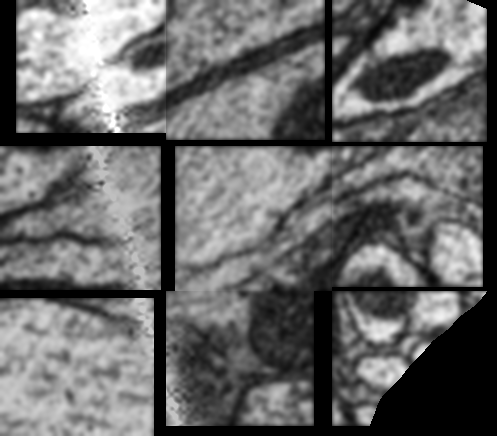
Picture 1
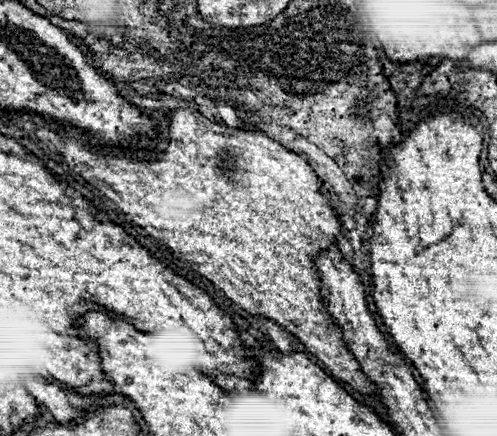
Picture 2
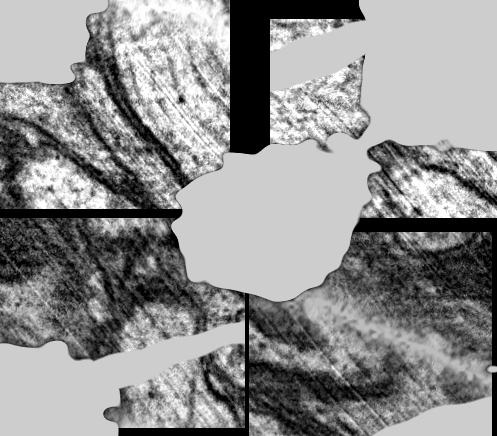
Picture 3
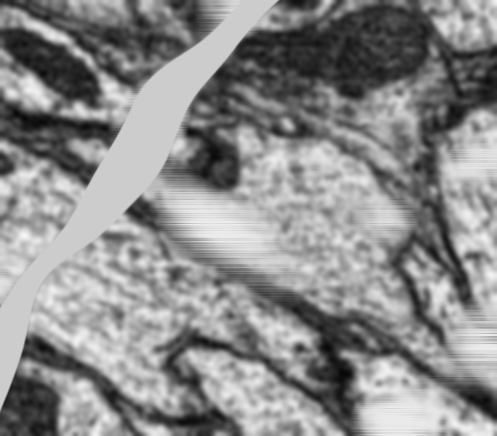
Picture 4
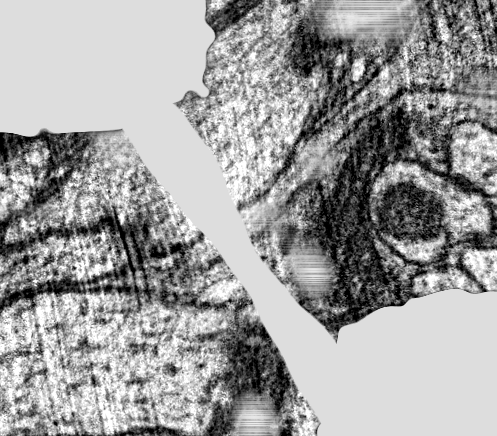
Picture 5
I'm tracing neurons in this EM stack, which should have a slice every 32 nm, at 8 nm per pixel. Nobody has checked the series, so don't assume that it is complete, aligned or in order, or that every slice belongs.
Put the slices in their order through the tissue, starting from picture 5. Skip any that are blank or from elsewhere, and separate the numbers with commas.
5, 1, 4, 2, 3

